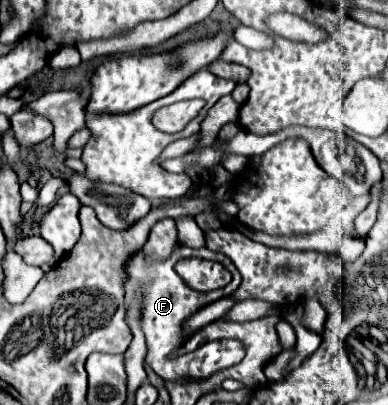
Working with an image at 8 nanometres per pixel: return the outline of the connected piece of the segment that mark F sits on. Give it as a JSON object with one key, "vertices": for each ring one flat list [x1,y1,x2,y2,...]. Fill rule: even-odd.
{"vertices":[[176,244,172,254,166,258,166,260,160,260,160,262,152,262,146,258,144,250,138,250,134,252,128,260,126,260,126,282,124,282,124,304,126,304,126,310,136,302,136,300,142,300,142,310,140,310,140,328,146,336,146,344,148,344,148,356,146,356,146,362,154,368,154,371,165,381,178,382,180,380,188,380,188,378,196,378,204,380,204,378,210,378,212,374,224,370,224,368,230,368,234,364,238,364,244,354,246,354,246,348,242,342,238,340,218,340,218,342,208,342,200,348,196,348,194,352,186,352,186,354,178,354,174,356,174,352,180,348,180,344,184,342,184,324,190,316,194,316,196,312,200,312,204,306,232,294,242,278,240,278,240,272,236,270,236,266,232,264,232,260,224,254,218,254,218,252,212,252,208,248,188,248,184,244],[197,257,204,260,222,262,230,272,232,272,232,282,216,292,208,292,208,294,200,294,200,292,192,292,182,280,180,276,174,272,174,264,176,260,180,258]]}

